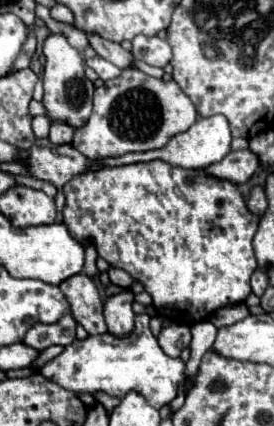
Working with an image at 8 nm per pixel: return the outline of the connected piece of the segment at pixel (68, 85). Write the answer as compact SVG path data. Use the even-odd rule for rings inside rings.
M51 33L43 41L43 55L45 55L45 71L43 71L45 97L43 97L43 105L47 109L49 121L61 119L73 127L85 125L87 117L91 115L93 83L85 77L85 59L83 59L81 51L73 49L65 35Z

